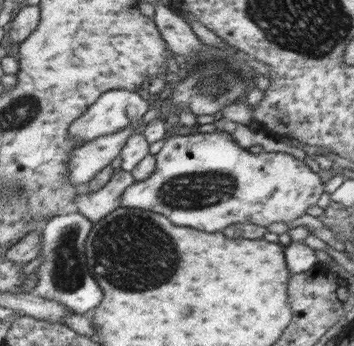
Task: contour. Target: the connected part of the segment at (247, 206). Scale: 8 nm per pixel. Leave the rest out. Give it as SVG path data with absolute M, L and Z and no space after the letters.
M223 131L173 135L167 138L155 160L155 170L149 178L135 181L123 191L119 207L163 214L177 226L191 226L203 232L223 230L229 224L249 223L265 228L278 222L291 224L306 214L307 208L315 206L324 194L324 183L319 173L315 173L305 162L284 152L263 150L253 154L238 145L231 134Z

